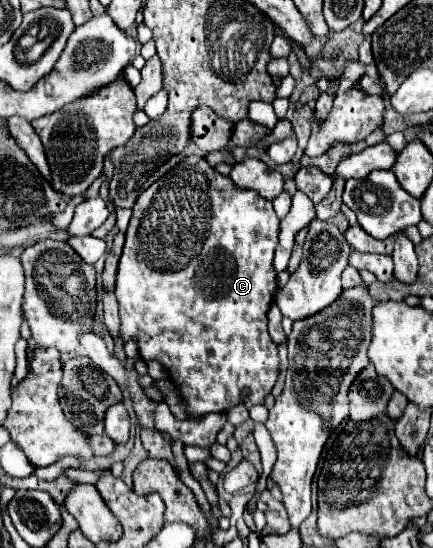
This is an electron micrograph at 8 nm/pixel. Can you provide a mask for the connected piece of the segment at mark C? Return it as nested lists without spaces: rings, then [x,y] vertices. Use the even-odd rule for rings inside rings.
[[[199,156],[183,158],[169,174],[165,174],[163,178],[153,182],[145,192],[141,192],[133,206],[133,216],[127,228],[127,238],[125,238],[123,254],[119,260],[117,284],[115,284],[115,294],[119,300],[119,318],[121,318],[119,334],[123,342],[137,340],[137,350],[139,350],[141,360],[145,362],[157,360],[169,372],[169,378],[177,386],[189,418],[203,418],[211,412],[221,412],[221,414],[229,412],[233,406],[241,404],[243,388],[251,390],[251,394],[243,400],[247,410],[253,408],[255,404],[263,404],[265,396],[271,394],[271,388],[279,376],[277,346],[273,344],[267,332],[267,312],[277,290],[277,272],[273,268],[277,234],[279,234],[279,218],[273,210],[273,204],[269,200],[261,200],[261,196],[257,196],[257,192],[253,190],[237,188],[229,176],[221,176],[205,158],[199,158]]]

